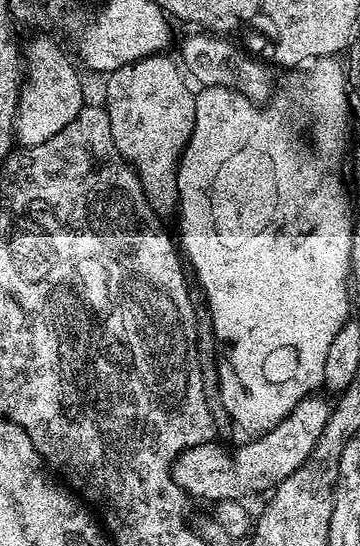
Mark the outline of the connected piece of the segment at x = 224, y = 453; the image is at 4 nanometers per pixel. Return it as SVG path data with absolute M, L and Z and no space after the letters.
M318 393L307 395L295 405L288 417L284 417L284 421L280 421L280 425L265 431L261 437L251 438L247 447L238 447L230 452L218 441L189 447L178 455L172 468L176 485L180 485L191 500L212 499L215 504L225 499L242 501L245 495L258 495L261 491L273 492L279 483L304 465L320 433L324 433L324 425L328 425L332 403L320 396Z

